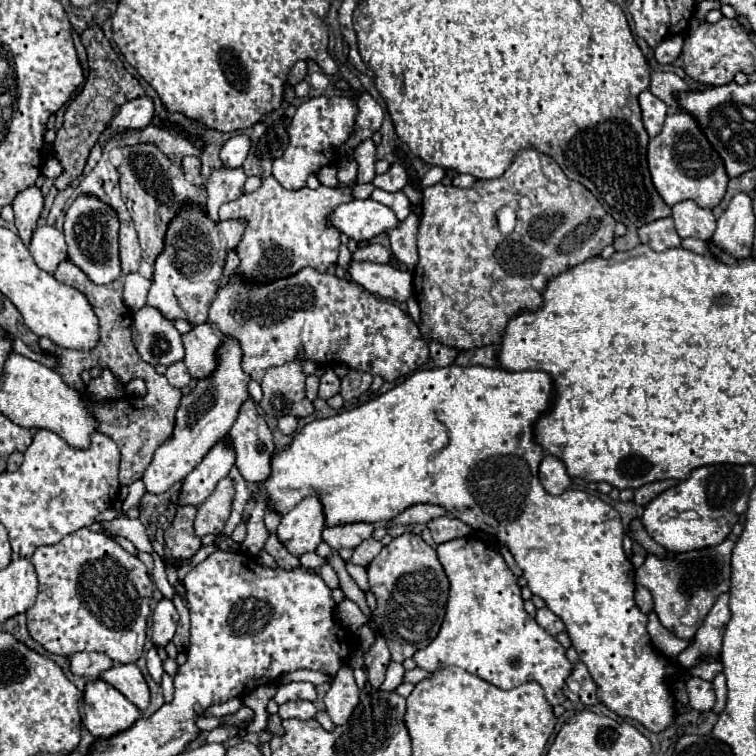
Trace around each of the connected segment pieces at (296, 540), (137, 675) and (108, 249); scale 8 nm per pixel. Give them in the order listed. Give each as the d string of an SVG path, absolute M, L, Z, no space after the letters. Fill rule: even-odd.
M308 496L282 516L276 534L290 554L300 556L304 552L314 552L316 546L322 542L324 522L326 516L320 498Z
M116 664L110 670L100 676L100 680L112 684L116 690L120 690L132 704L136 704L140 710L146 710L150 704L150 690L146 686L146 680L136 664Z
M80 194L66 212L64 220L64 238L68 246L68 258L94 282L94 284L110 284L120 278L120 250L118 250L118 230L120 220L114 208L104 204L96 196Z

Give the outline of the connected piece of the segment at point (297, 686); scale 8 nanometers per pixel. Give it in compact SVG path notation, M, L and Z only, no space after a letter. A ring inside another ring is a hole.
M292 682L292 684L280 686L274 700L276 700L276 704L284 704L284 702L290 702L290 700L310 700L310 702L314 702L316 700L316 688L308 682Z

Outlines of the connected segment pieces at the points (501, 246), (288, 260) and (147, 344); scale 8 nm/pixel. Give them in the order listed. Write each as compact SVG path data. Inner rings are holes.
M528 148L528 150L520 150L512 164L508 166L508 170L496 178L496 180L476 180L476 184L468 190L462 190L462 188L454 188L454 186L444 186L444 184L436 184L436 186L430 186L430 188L424 188L424 200L422 200L422 218L420 218L420 230L418 230L418 254L420 254L420 260L416 264L416 270L414 270L414 284L416 284L416 292L420 296L420 300L424 302L418 302L420 304L420 316L422 316L422 324L420 324L420 330L422 330L422 336L426 340L438 340L446 346L452 346L452 348L458 348L460 352L466 350L466 348L480 348L480 346L490 346L490 344L500 344L502 342L502 336L504 336L504 330L508 326L508 322L512 318L516 318L518 314L522 312L536 312L544 306L544 300L542 300L542 292L530 288L530 278L542 274L546 280L566 272L568 268L574 268L594 256L598 256L608 244L614 242L614 228L616 228L616 222L614 218L604 210L604 206L592 196L592 192L588 188L584 188L580 182L574 182L570 180L562 168L556 164L554 158L534 150L534 148ZM502 206L512 206L518 214L518 222L516 222L516 230L508 236L500 236L498 234L498 228L496 228L496 210L502 208Z
M342 158L342 164L338 164L338 180L344 184L342 190L326 186L320 186L318 190L286 190L278 184L278 180L274 180L274 176L270 176L256 192L242 194L238 200L220 206L220 220L246 220L242 240L236 246L236 254L240 258L236 272L242 276L242 282L270 284L274 280L288 278L306 266L326 272L328 266L336 264L340 232L328 228L324 220L336 206L352 200L350 186L356 182L354 158Z
M144 306L132 318L132 342L144 362L170 366L184 360L180 332L156 308Z

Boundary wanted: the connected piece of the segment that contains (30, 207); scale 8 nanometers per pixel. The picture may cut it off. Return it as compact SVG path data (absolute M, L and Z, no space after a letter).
M30 186L16 194L12 202L14 214L16 214L16 228L18 236L28 244L32 230L36 228L36 222L44 210L44 194L38 186Z

